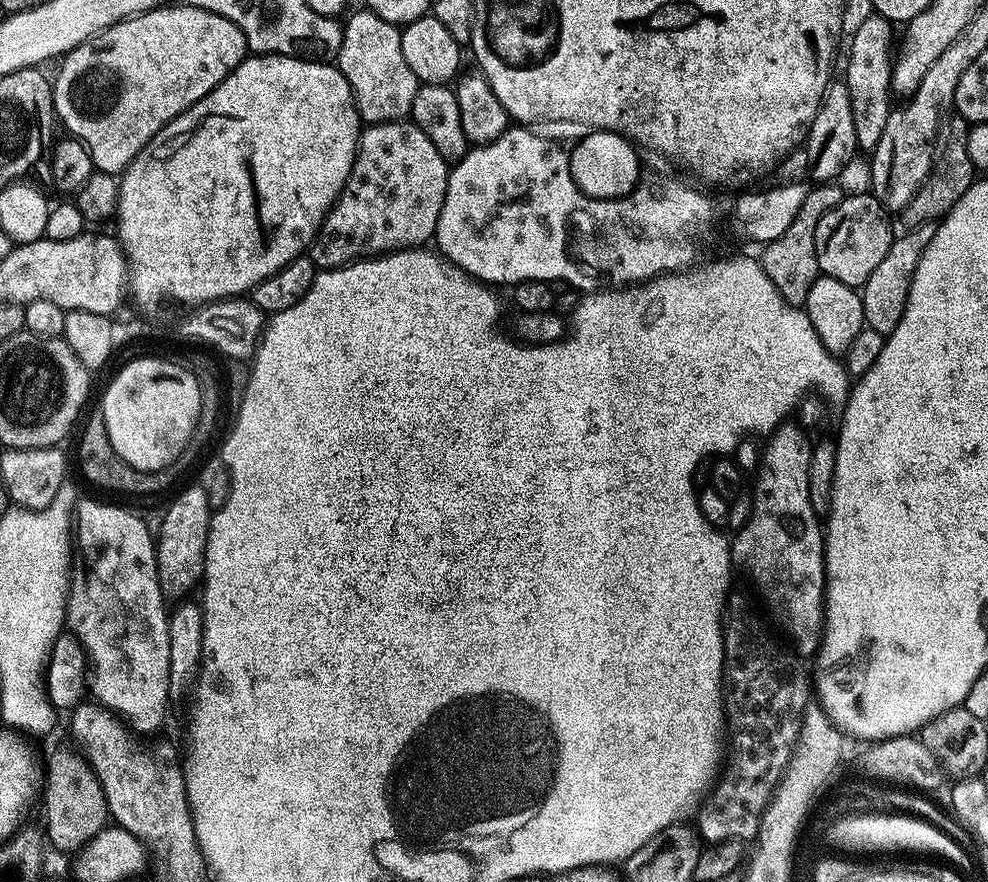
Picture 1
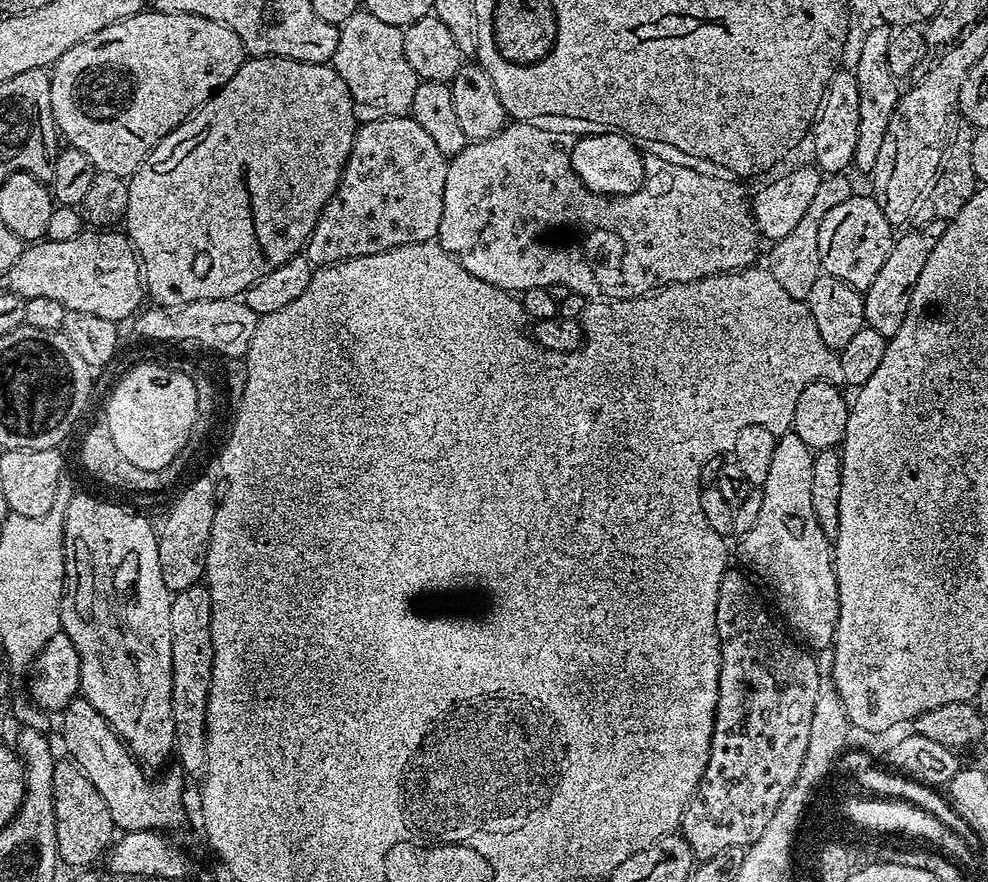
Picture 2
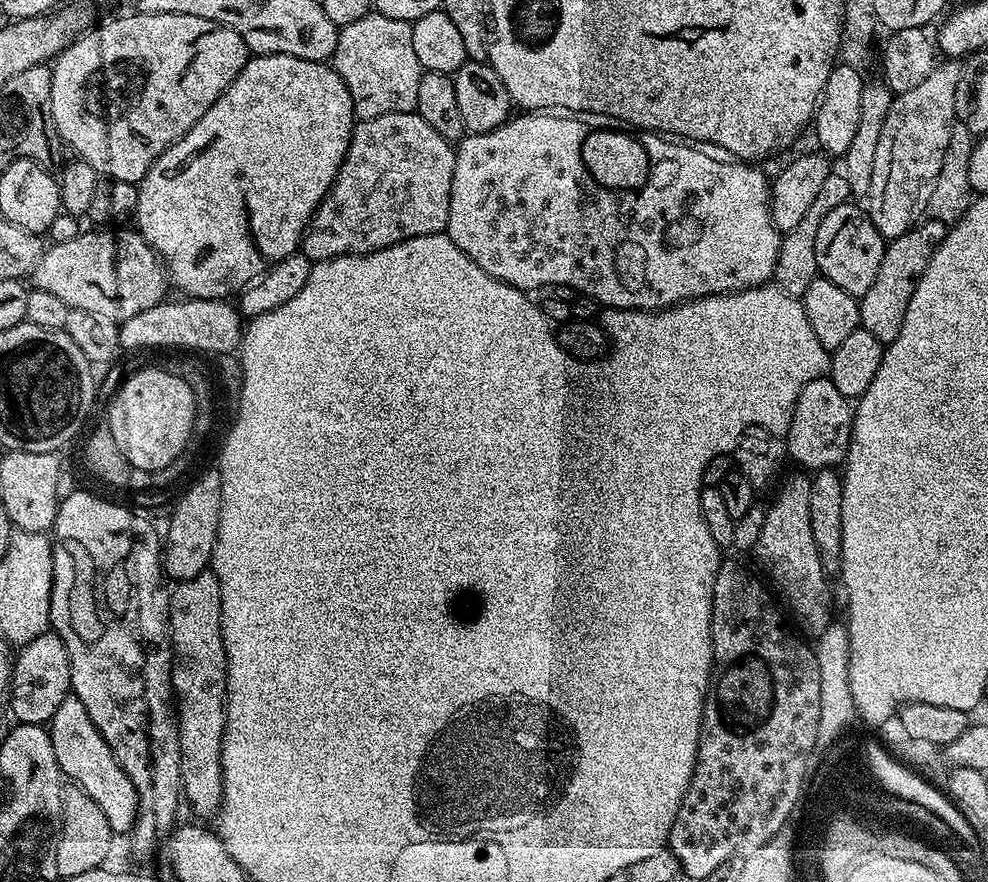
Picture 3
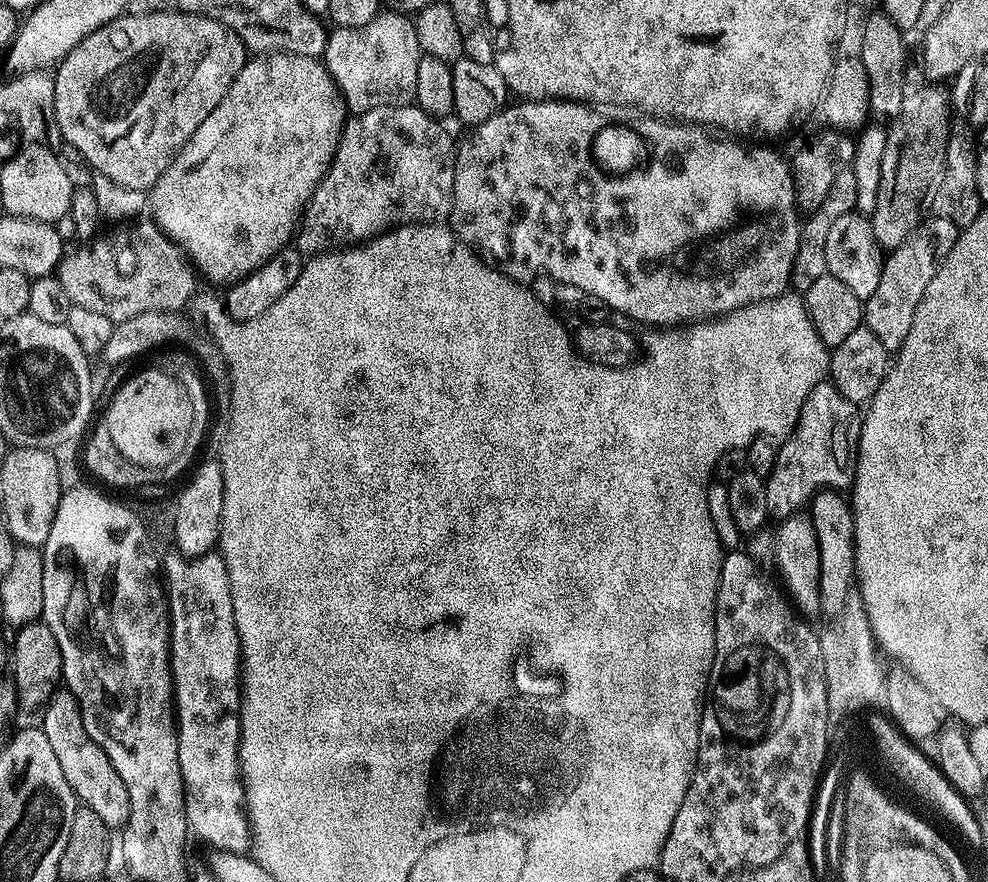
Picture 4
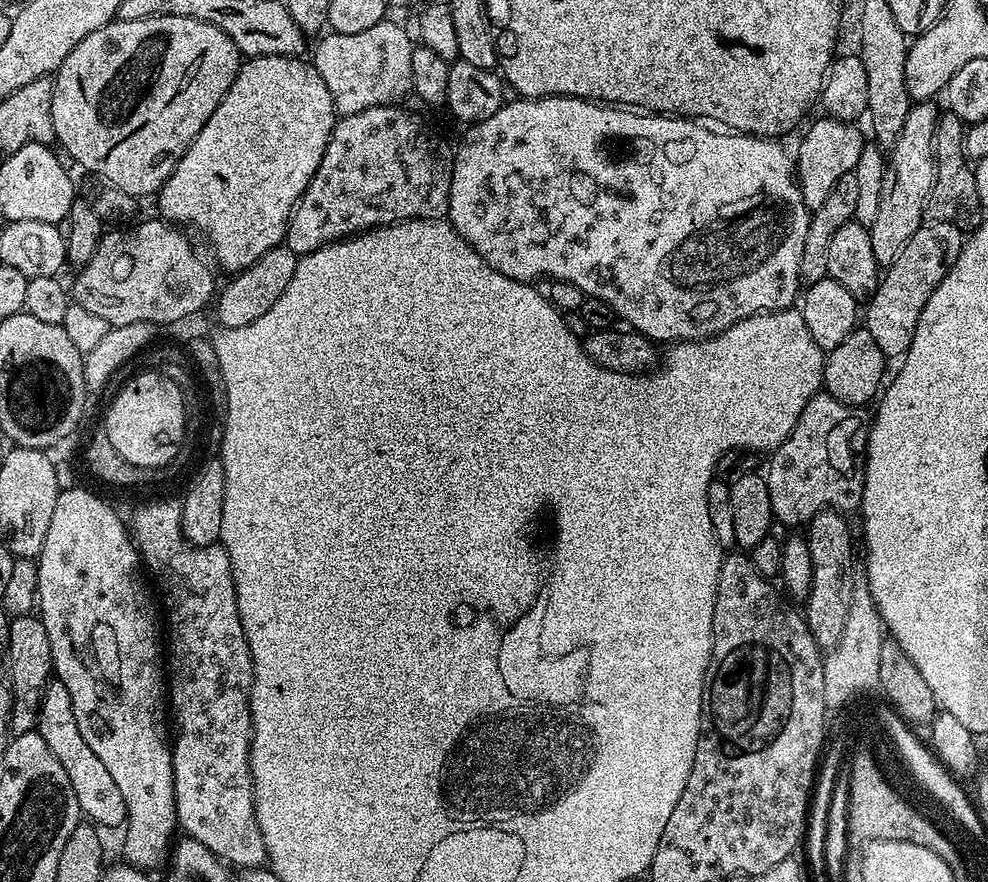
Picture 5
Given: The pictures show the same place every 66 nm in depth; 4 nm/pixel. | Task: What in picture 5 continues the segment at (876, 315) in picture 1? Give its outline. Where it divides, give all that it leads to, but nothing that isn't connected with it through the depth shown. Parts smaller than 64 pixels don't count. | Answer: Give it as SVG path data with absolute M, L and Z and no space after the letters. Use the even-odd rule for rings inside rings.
M933 219L925 223L902 246L892 264L883 269L880 282L871 296L867 297L868 309L863 309L862 324L878 342L878 350L886 358L903 357L914 338L914 326L918 326L918 314L926 306L926 298L944 277L946 262L951 261L958 253L966 239L965 233L958 226L945 220Z

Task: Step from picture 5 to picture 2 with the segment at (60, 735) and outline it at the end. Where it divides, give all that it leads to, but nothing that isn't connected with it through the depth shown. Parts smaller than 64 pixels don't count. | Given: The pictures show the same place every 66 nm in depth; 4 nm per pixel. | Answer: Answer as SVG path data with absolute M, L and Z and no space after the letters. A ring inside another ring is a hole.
M83 698L71 700L62 713L64 719L64 744L68 747L67 755L76 761L82 771L94 782L94 787L102 798L106 798L106 806L110 810L110 818L117 829L124 832L168 830L166 828L180 828L184 824L184 779L185 773L165 771L161 780L151 780L149 773L145 771L139 760L128 751L120 735L112 728L94 706Z

